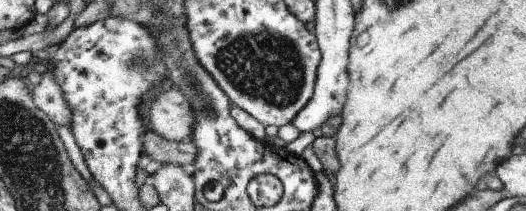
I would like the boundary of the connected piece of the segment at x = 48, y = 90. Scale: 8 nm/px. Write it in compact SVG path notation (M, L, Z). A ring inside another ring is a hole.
M50 68L40 74L40 81L33 86L32 103L38 107L54 125L70 128L72 109L64 103L64 96L60 91L60 85L56 83Z

